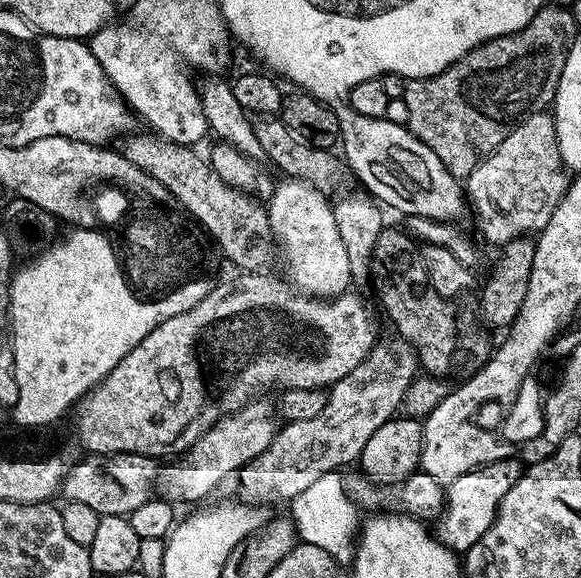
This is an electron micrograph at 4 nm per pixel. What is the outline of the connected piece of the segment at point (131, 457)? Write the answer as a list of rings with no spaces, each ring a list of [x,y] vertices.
[[[108,452],[105,454],[86,454],[75,459],[74,465],[68,470],[60,489],[60,496],[63,501],[75,500],[91,510],[96,510],[98,516],[125,516],[132,514],[139,506],[144,506],[155,495],[156,485],[160,480],[160,464],[153,456],[136,454],[135,452]]]

